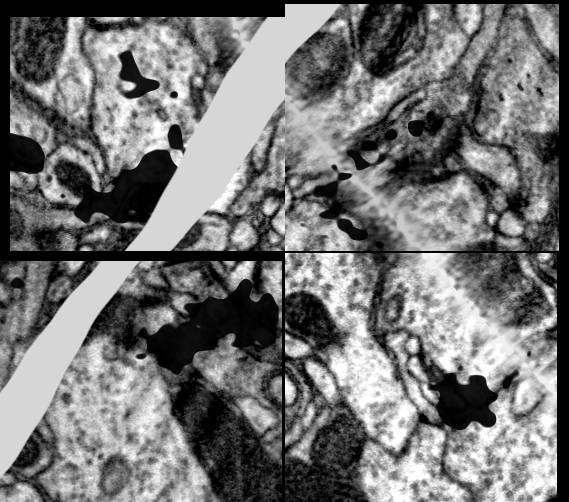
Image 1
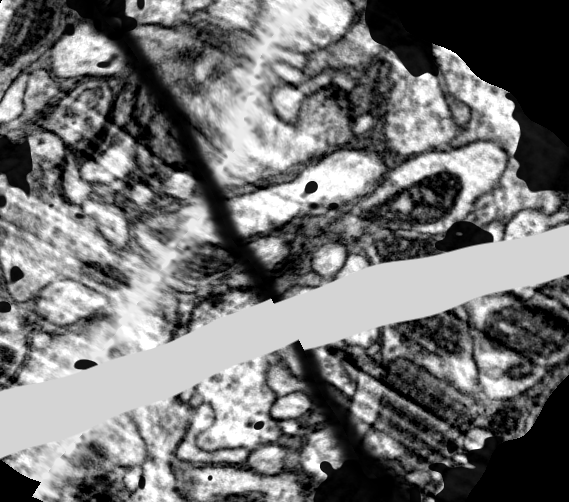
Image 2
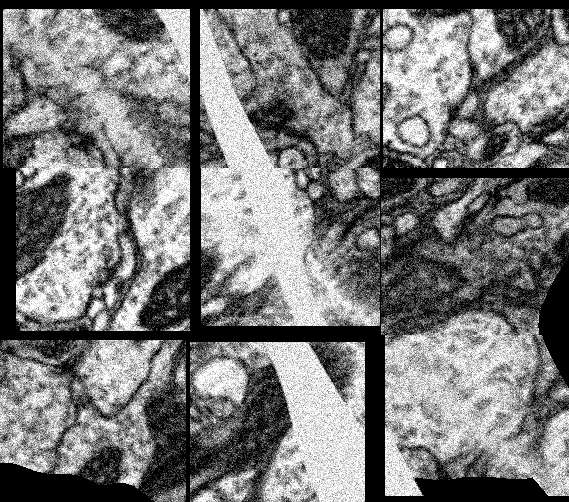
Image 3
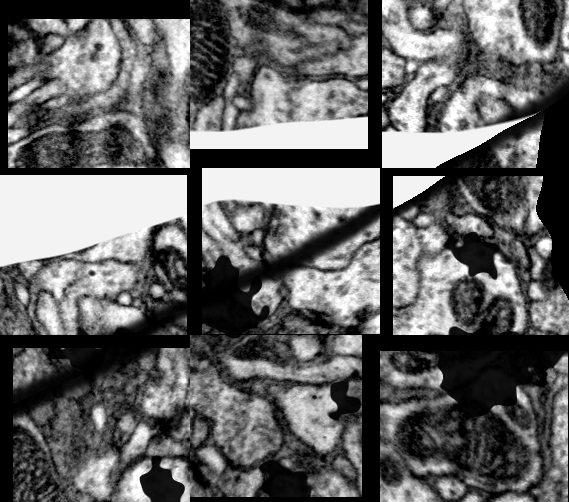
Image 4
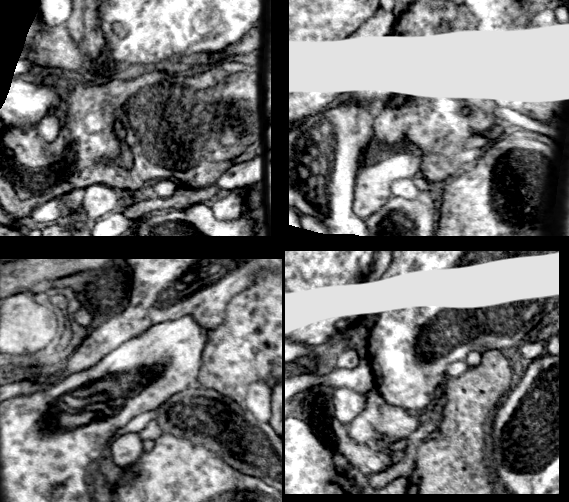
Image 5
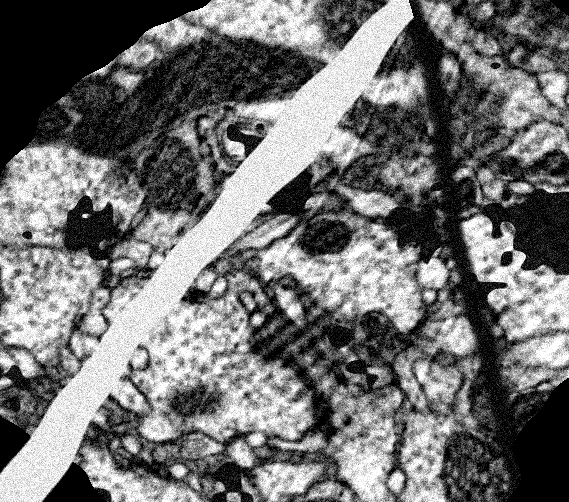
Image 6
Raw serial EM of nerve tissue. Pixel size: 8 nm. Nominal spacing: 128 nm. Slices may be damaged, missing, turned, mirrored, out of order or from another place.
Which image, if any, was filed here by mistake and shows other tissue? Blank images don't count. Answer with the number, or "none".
none

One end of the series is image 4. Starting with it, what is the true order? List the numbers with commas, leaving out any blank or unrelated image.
4, 2, 5, 3, 1, 6

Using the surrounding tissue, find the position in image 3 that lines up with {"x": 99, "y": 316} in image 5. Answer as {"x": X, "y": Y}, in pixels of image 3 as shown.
{"x": 166, "y": 410}

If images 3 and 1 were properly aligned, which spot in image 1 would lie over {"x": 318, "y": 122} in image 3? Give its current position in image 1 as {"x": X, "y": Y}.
{"x": 274, "y": 179}

